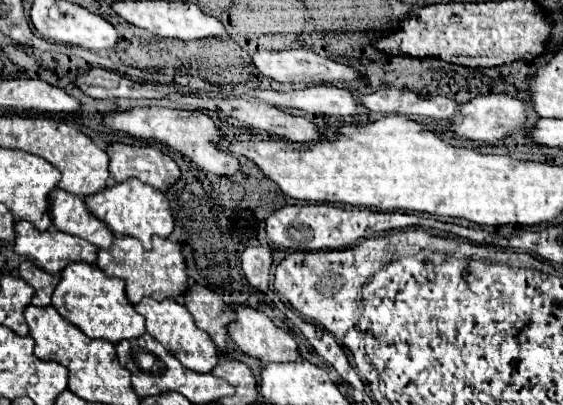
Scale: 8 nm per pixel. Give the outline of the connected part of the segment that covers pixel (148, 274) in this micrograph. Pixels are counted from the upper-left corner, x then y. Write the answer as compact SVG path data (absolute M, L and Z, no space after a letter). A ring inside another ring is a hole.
M115 236L115 244L123 250L123 260L117 262L107 250L99 250L97 268L103 270L107 276L117 276L125 280L125 294L131 304L137 304L143 296L165 300L165 298L179 298L187 290L187 272L185 272L185 258L181 254L181 246L167 240L167 238L153 238L153 248L143 250L141 242L133 236Z

